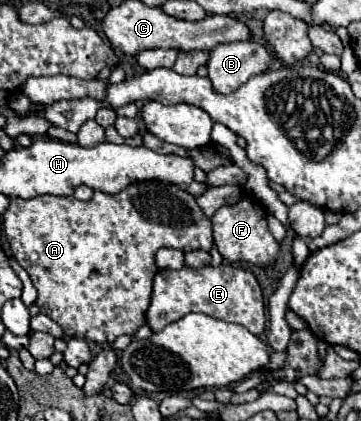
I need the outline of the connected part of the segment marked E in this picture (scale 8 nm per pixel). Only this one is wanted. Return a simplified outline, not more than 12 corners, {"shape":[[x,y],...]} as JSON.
{"shape":[[231,263],[157,271],[147,323],[187,313],[265,331],[261,287]]}

